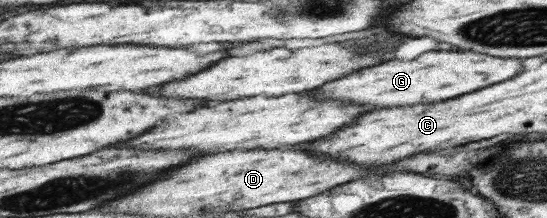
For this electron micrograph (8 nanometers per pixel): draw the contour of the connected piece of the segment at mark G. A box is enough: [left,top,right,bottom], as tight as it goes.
[312,51,522,107]

